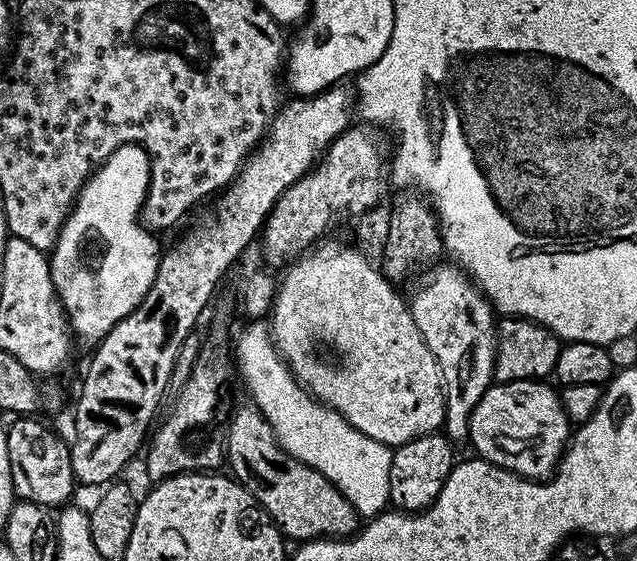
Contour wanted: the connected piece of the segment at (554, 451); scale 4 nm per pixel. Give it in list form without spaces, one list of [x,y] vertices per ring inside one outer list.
[[[516,380],[515,382],[499,382],[491,384],[480,396],[480,404],[470,417],[469,445],[474,445],[473,453],[485,458],[493,466],[501,470],[511,470],[520,478],[546,480],[557,470],[562,455],[572,437],[572,423],[564,412],[562,400],[557,389],[546,386],[542,380]]]

